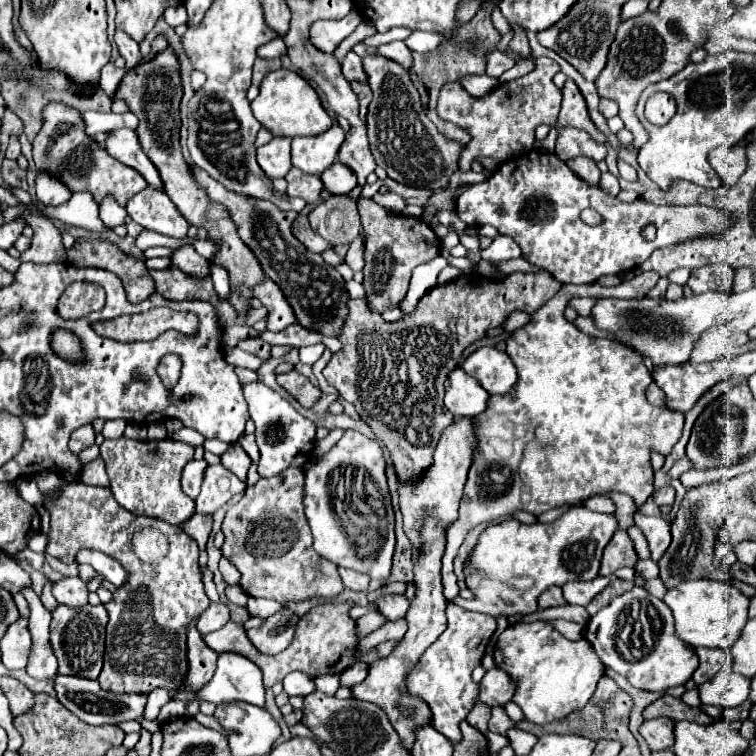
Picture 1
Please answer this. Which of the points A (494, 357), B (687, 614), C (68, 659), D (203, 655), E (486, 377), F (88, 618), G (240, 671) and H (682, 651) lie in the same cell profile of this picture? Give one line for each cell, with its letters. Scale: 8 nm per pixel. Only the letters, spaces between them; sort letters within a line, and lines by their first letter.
A E
B
C F
D
G
H

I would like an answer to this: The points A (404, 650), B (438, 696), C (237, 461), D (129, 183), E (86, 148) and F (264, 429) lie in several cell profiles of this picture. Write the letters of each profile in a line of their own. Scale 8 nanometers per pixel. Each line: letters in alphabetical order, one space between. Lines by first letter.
A
B
C
D E
F

